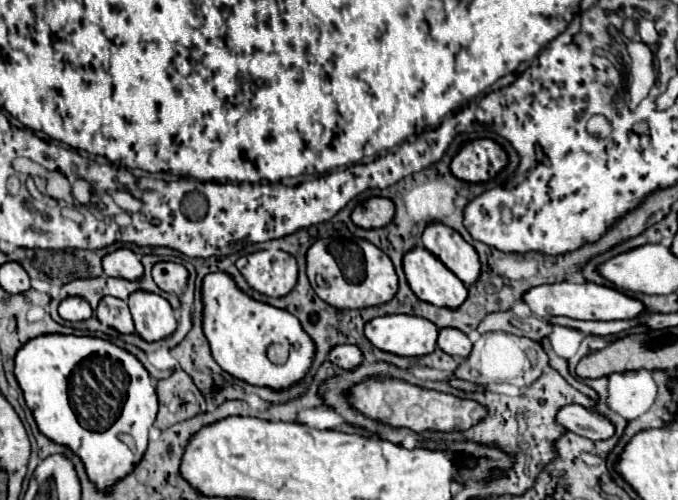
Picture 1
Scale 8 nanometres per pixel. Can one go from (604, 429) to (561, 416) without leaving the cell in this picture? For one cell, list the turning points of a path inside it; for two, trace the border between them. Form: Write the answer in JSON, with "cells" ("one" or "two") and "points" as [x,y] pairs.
{"cells":"one","points":[[571,418]]}

